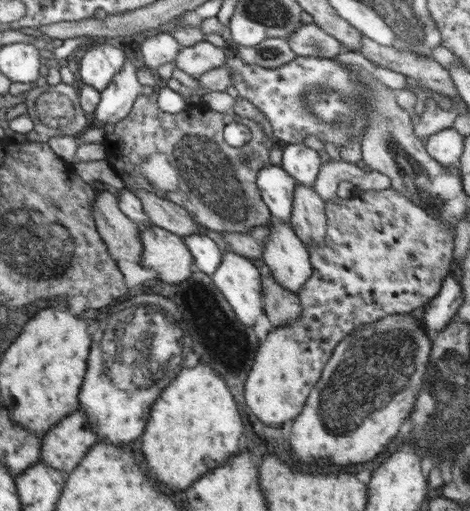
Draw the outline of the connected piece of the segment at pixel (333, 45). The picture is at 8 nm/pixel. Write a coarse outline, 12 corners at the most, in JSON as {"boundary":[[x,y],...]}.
{"boundary":[[315,23],[286,39],[297,56],[330,59],[344,51]]}

